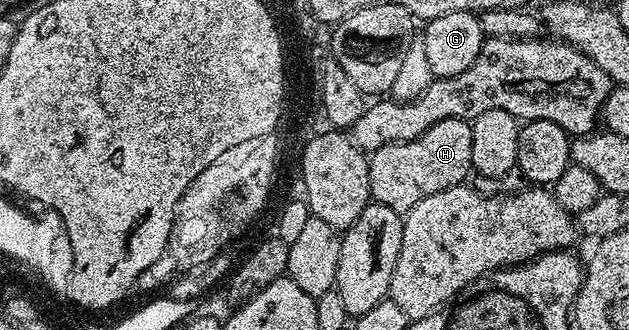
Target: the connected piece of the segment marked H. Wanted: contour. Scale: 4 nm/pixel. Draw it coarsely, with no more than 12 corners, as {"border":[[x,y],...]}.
{"border":[[471,123],[368,156],[371,199],[406,214],[474,172]]}

